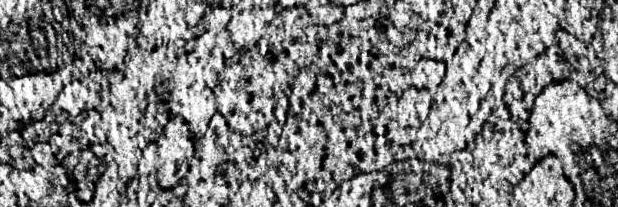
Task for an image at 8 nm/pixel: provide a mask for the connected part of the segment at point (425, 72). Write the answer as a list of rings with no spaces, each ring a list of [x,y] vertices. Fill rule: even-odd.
[[[423,58],[423,60],[417,60],[411,68],[411,86],[417,90],[427,90],[429,94],[433,94],[437,90],[437,86],[441,84],[443,76],[445,76],[443,62]]]

